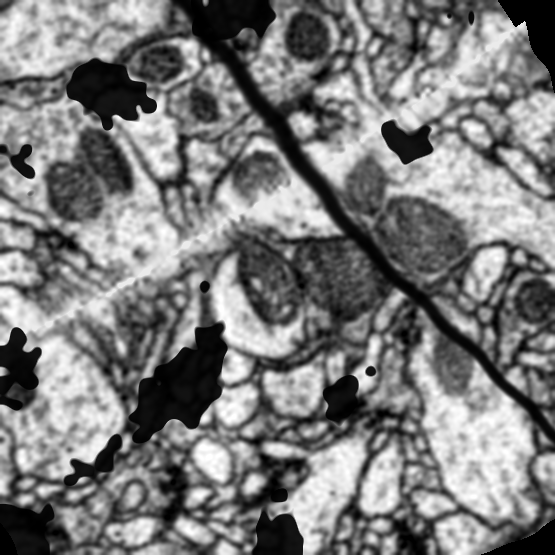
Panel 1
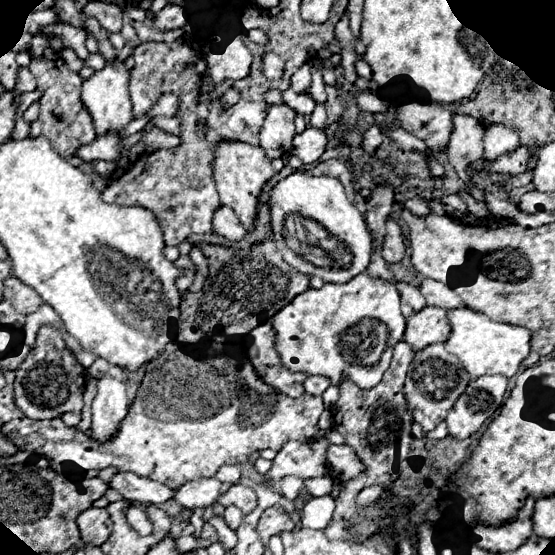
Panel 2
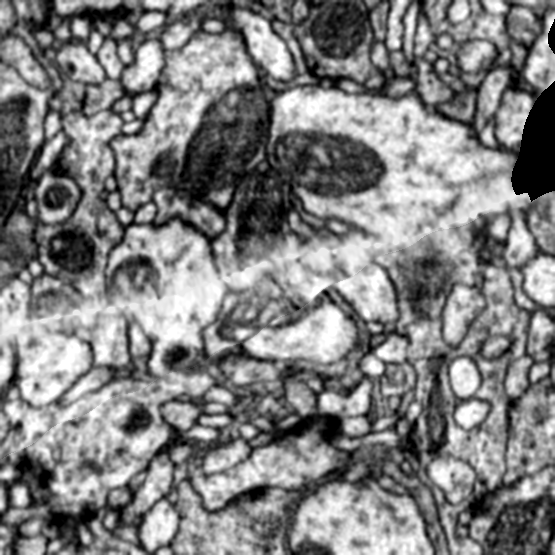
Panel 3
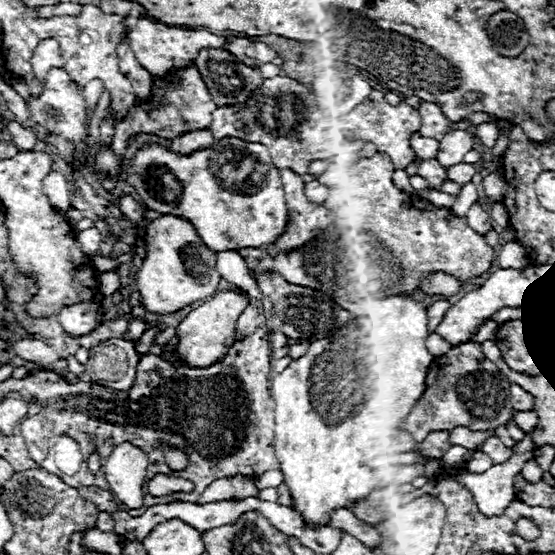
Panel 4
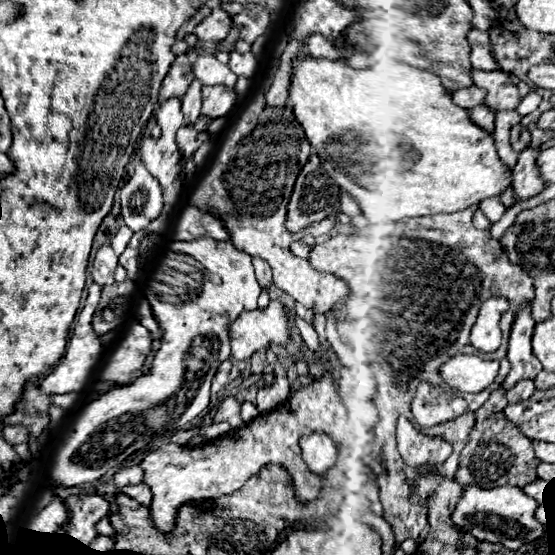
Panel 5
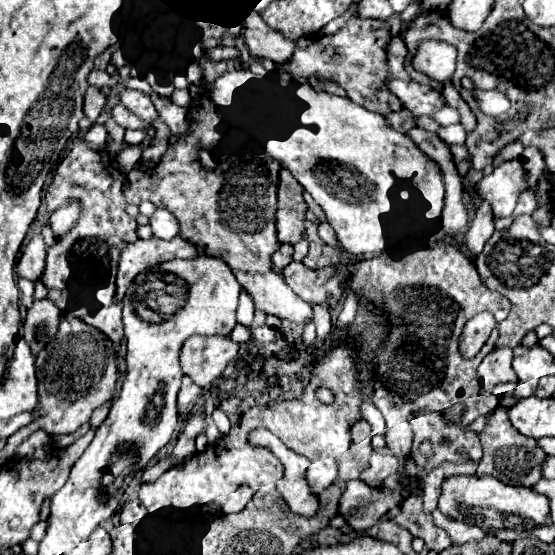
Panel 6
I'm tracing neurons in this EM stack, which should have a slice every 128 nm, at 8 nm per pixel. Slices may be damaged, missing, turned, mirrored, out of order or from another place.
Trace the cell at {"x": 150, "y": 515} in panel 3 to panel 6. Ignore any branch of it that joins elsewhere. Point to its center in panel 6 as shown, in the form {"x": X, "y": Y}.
{"x": 124, "y": 551}

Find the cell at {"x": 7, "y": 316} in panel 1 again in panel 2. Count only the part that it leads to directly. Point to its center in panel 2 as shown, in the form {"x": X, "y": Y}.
{"x": 498, "y": 138}

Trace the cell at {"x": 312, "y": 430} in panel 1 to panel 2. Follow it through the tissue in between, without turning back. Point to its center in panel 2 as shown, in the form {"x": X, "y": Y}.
{"x": 159, "y": 139}

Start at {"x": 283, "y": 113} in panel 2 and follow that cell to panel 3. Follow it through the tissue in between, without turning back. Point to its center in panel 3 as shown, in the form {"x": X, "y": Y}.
{"x": 395, "y": 350}

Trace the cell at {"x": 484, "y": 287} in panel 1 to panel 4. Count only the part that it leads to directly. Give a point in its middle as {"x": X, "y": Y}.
{"x": 515, "y": 287}

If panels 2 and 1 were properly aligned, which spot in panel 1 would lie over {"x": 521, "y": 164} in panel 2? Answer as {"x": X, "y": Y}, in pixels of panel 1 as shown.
{"x": 15, "y": 280}

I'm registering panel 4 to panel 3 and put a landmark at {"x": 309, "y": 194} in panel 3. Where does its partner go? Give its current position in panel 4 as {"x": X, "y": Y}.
{"x": 309, "y": 363}

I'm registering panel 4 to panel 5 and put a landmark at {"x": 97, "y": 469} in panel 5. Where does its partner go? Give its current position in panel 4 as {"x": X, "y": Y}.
{"x": 28, "y": 116}

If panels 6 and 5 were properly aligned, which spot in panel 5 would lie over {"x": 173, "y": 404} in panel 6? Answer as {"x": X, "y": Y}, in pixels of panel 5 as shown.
{"x": 207, "y": 384}

